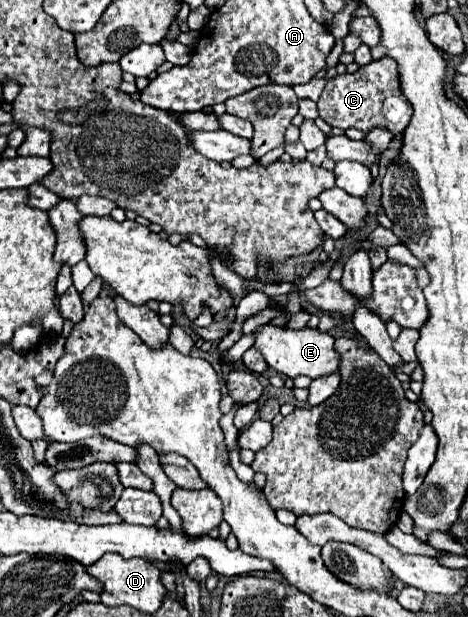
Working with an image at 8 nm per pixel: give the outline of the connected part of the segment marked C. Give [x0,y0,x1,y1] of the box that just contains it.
[317,57,413,135]

